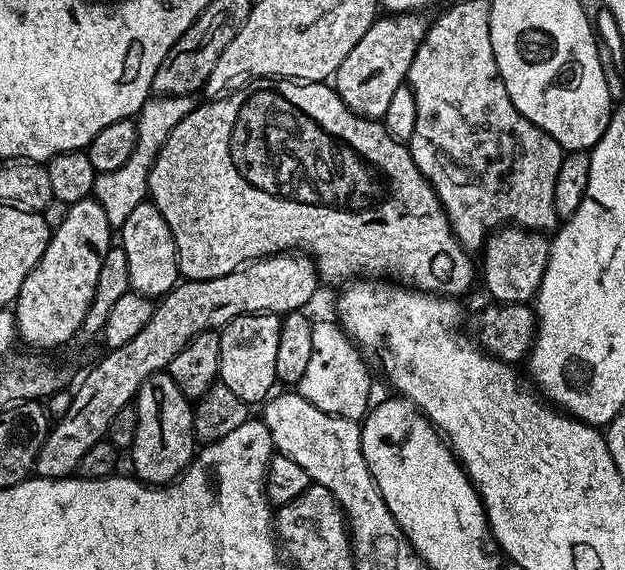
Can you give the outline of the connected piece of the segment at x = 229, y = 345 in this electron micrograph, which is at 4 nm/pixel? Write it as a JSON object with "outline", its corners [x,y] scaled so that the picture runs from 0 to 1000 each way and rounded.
{"outline":[[[389,551],[368,561],[350,581],[352,588],[352,653],[350,668],[381,702],[398,709],[421,707],[437,689],[435,675],[443,675],[440,639],[450,553],[445,551]]]}

